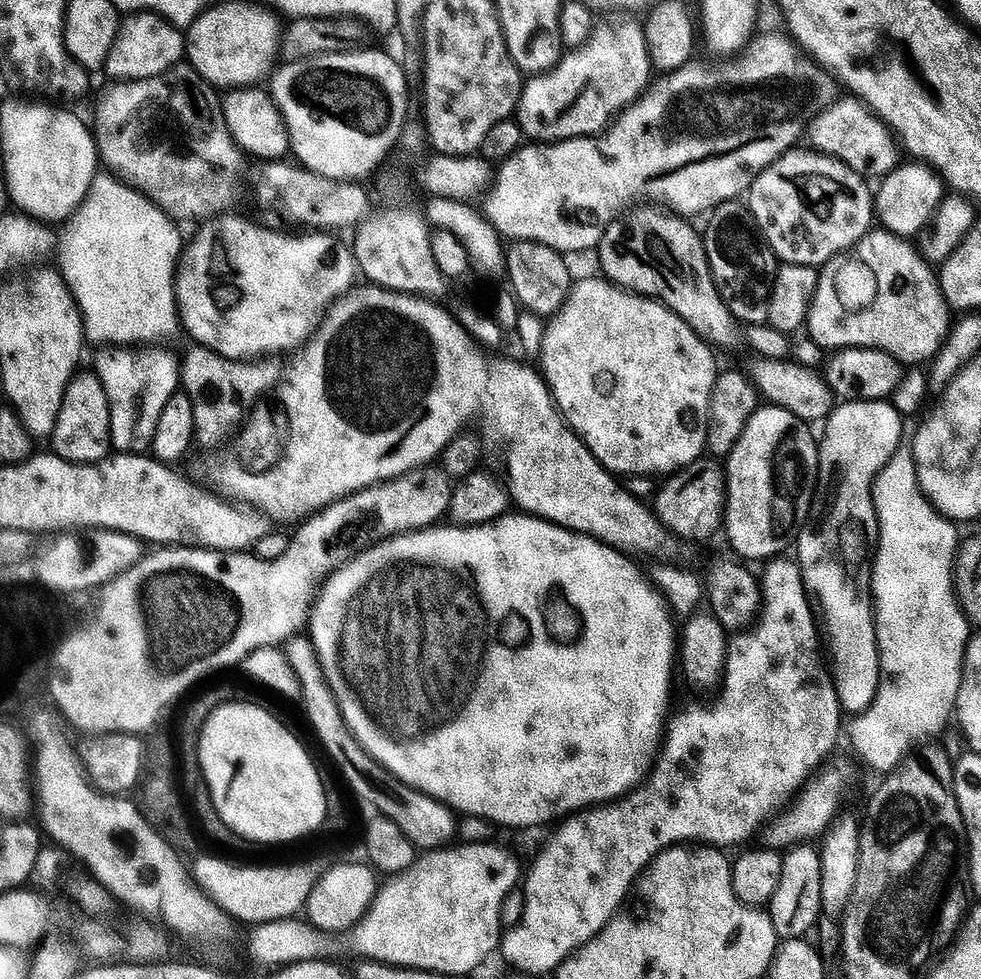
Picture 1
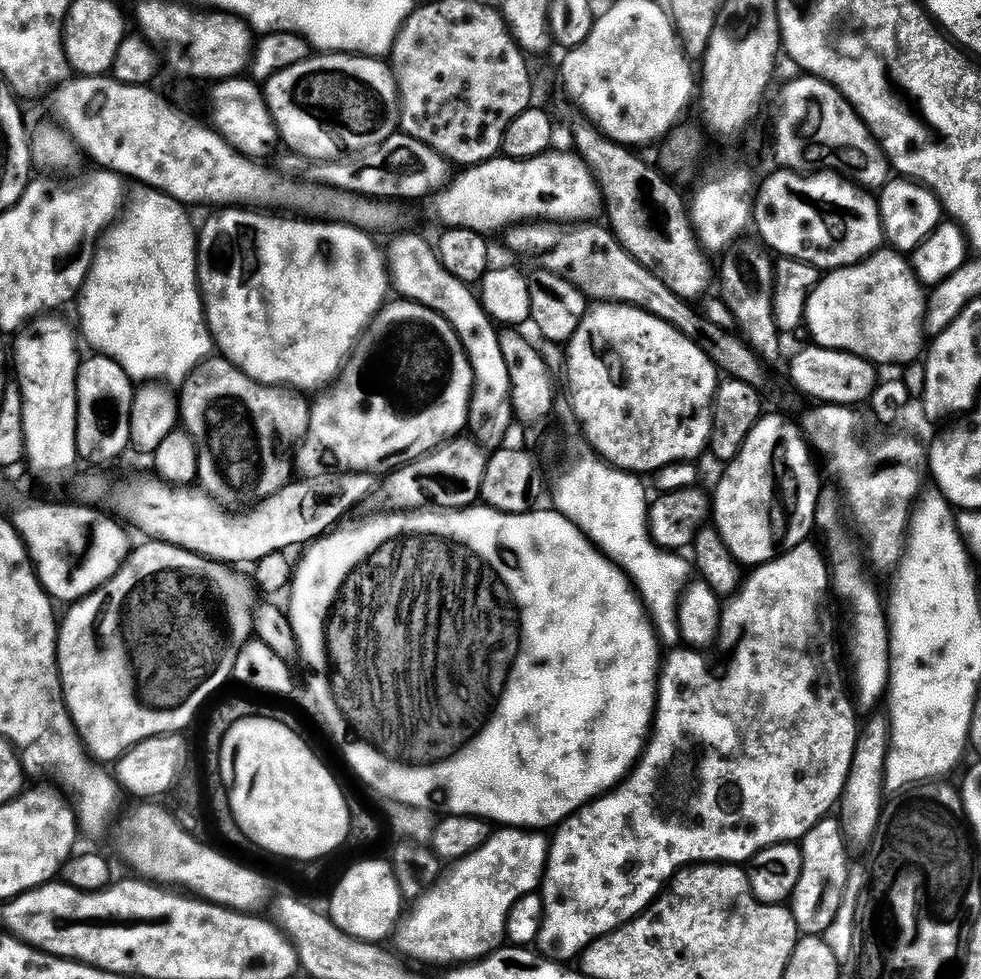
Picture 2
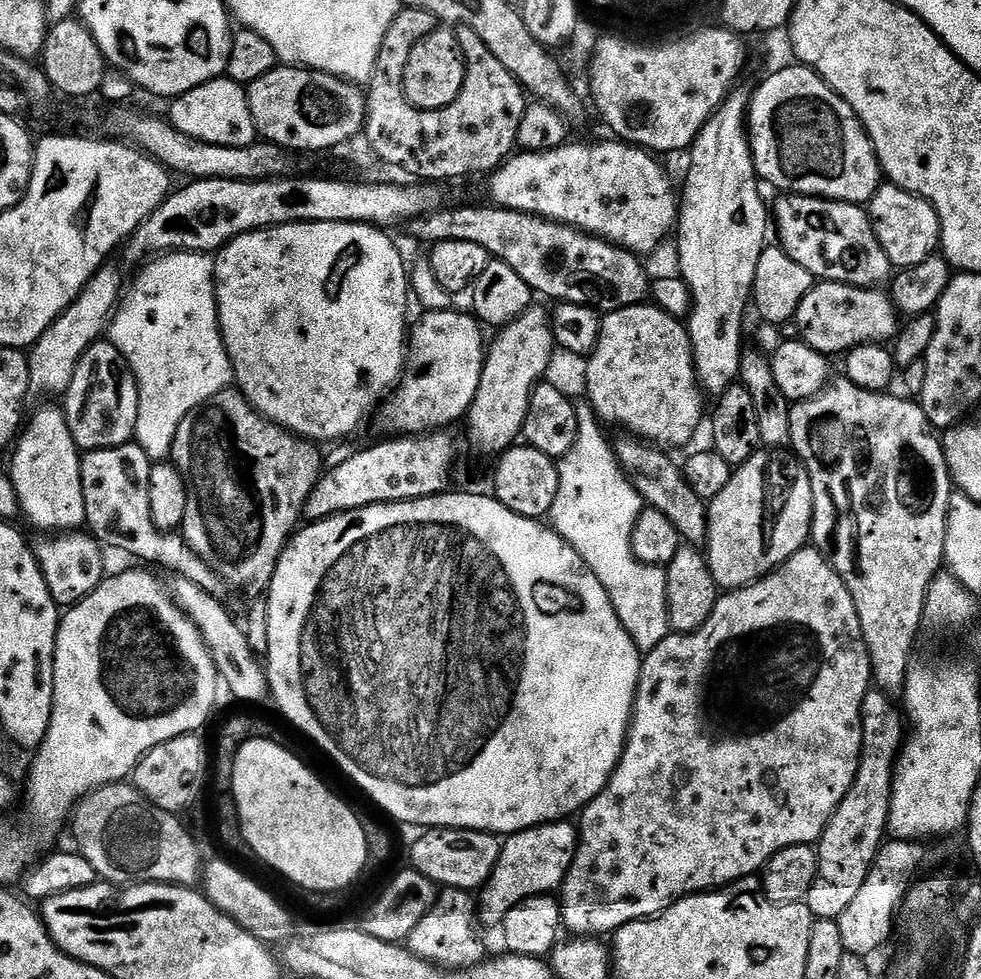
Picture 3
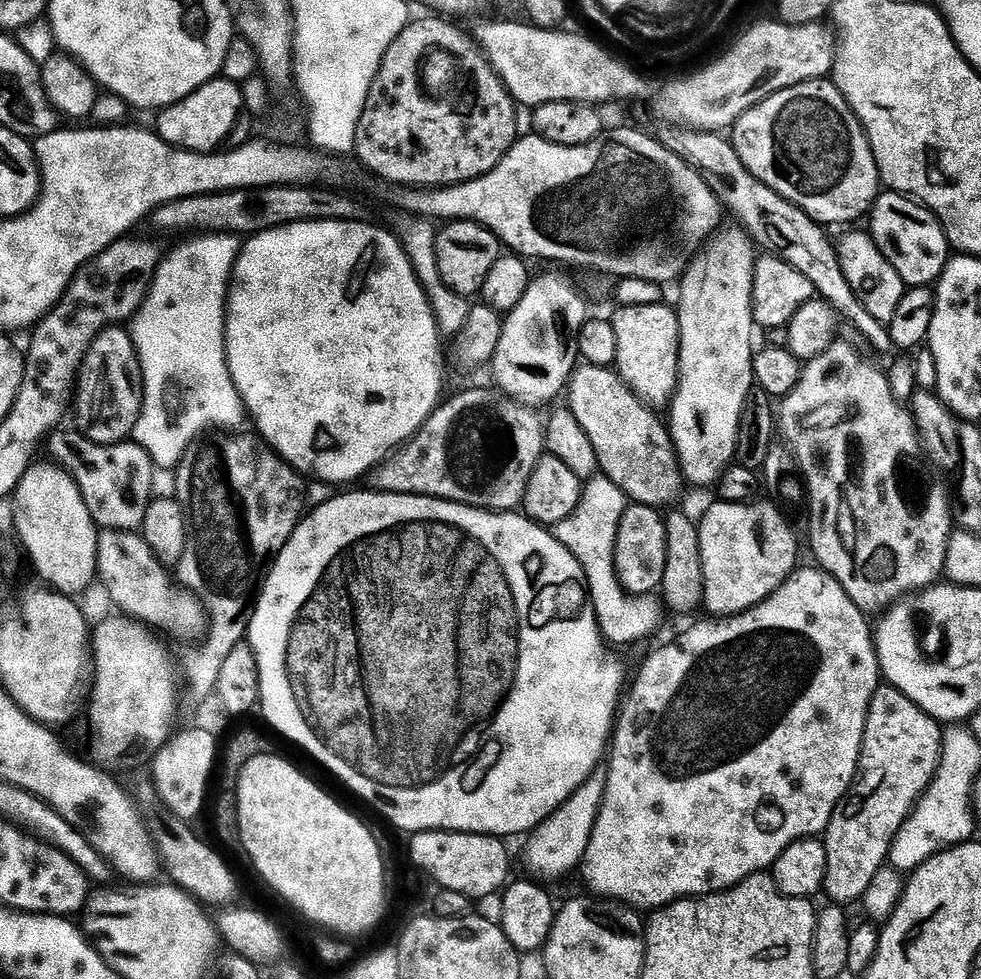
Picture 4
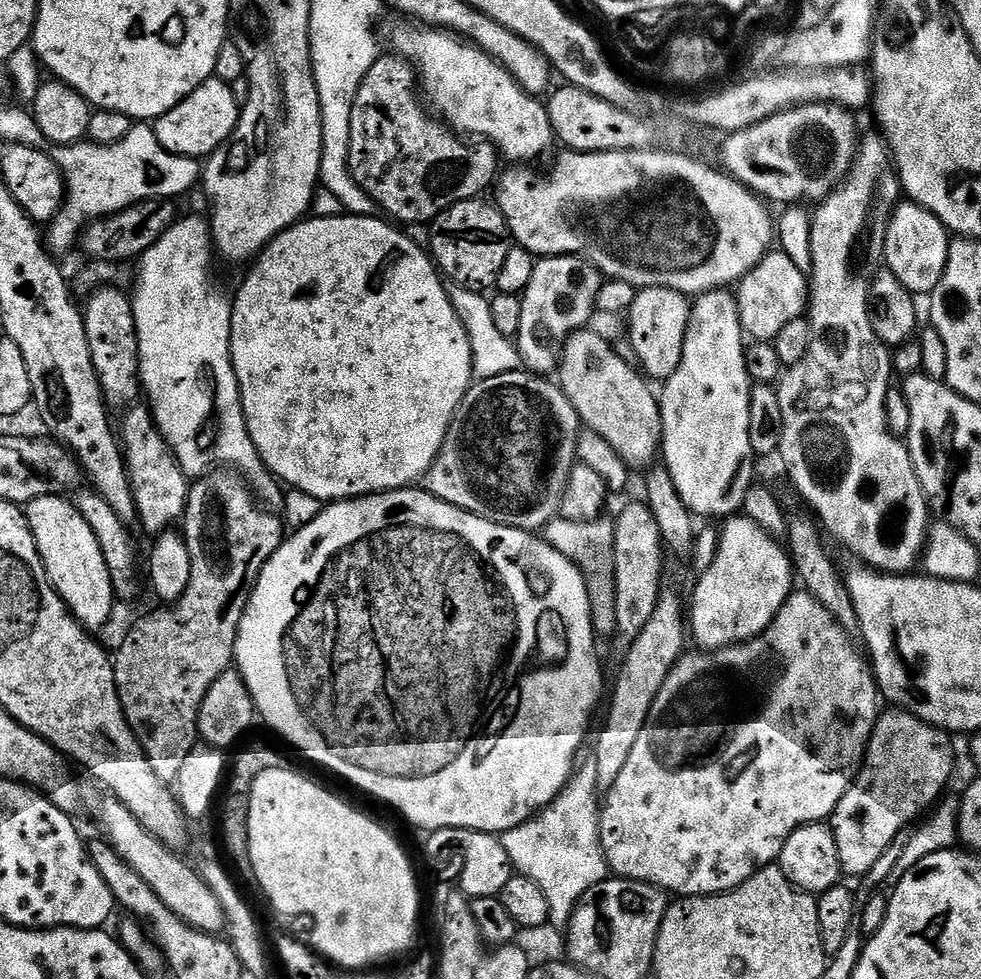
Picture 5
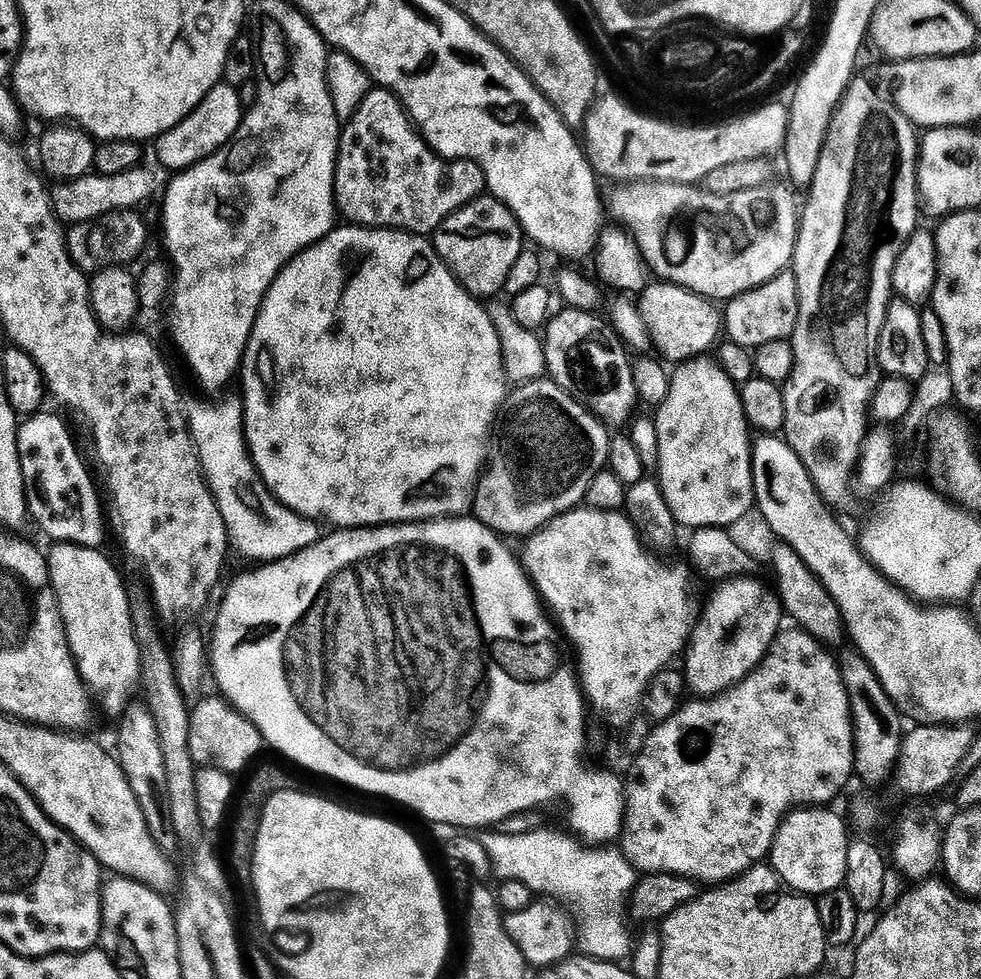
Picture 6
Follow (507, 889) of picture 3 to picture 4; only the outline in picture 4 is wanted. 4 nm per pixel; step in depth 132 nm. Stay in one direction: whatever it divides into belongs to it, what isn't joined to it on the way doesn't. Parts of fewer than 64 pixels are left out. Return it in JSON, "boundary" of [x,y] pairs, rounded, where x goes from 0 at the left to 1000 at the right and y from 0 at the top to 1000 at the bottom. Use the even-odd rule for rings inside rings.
{"boundary":[[[619,788],[604,789],[596,801],[568,829],[558,834],[547,846],[542,847],[537,855],[538,863],[534,866],[540,890],[547,891],[550,895],[575,895],[582,887],[592,886],[597,864],[601,864],[601,852],[606,848],[610,827],[614,823],[619,794]]]}

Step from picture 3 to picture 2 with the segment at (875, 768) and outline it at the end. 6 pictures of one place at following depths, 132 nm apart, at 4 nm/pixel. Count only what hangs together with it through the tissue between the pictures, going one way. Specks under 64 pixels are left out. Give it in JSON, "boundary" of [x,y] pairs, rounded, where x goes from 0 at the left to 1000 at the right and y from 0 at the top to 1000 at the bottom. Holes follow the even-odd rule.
{"boundary":[[[841,836],[827,846],[818,859],[820,879],[818,897],[809,909],[805,926],[817,953],[835,956],[842,945],[850,942],[855,926],[858,925],[859,913],[862,911],[866,886],[864,886],[865,859],[862,857],[862,846],[855,837]]]}

